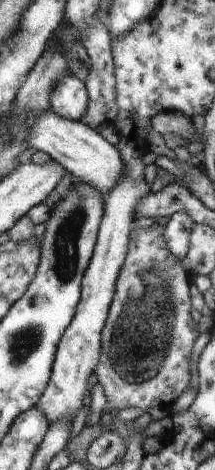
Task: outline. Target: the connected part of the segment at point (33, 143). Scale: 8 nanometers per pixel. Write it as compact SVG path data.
M52 110L43 111L32 123L26 145L30 149L42 151L56 163L62 165L75 179L91 184L103 196L122 179L123 163L118 149L108 143L100 133L81 122L56 115Z

